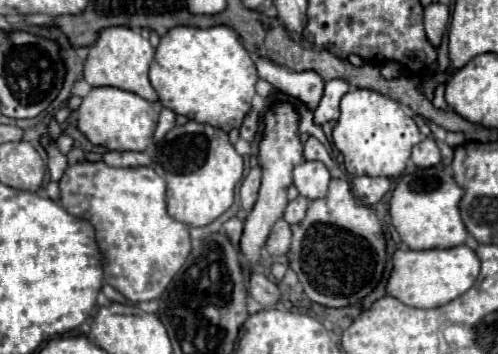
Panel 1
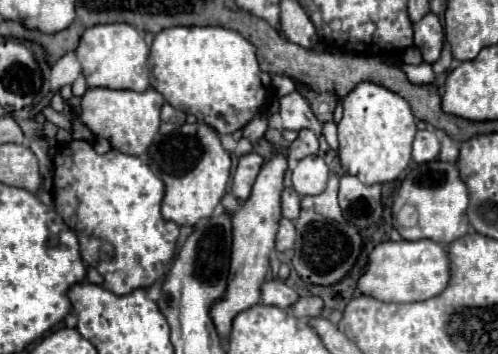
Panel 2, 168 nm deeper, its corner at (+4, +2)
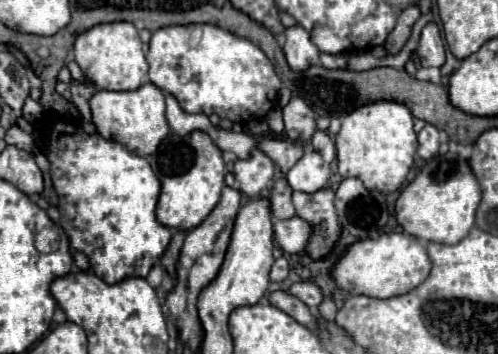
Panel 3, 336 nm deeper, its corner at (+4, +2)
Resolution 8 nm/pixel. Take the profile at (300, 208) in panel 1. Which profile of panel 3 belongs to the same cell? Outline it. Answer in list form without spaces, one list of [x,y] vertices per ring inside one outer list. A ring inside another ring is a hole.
[[[286,179],[274,181],[270,189],[270,211],[276,219],[290,219],[294,217],[294,205],[292,205],[292,189]]]

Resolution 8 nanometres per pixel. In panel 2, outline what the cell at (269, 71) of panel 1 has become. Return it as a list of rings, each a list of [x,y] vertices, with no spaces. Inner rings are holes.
[[[298,91],[280,97],[280,117],[284,129],[312,129],[316,135],[322,133],[322,123],[314,117],[308,99],[304,99]]]

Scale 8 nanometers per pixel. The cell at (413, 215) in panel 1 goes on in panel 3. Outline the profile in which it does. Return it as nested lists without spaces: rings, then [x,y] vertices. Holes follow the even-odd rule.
[[[456,153],[432,157],[416,179],[400,193],[396,201],[396,219],[408,235],[418,237],[420,241],[436,243],[458,243],[474,227],[476,209],[482,201],[480,183],[472,175],[472,169],[466,159]]]

